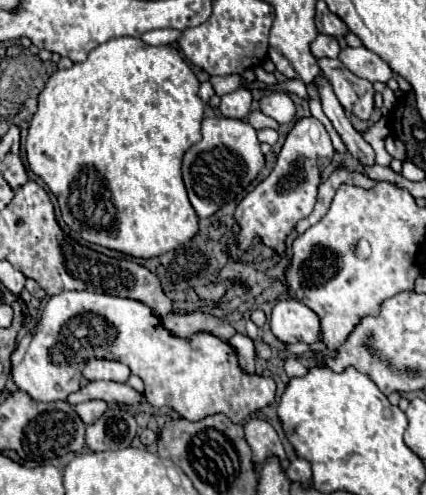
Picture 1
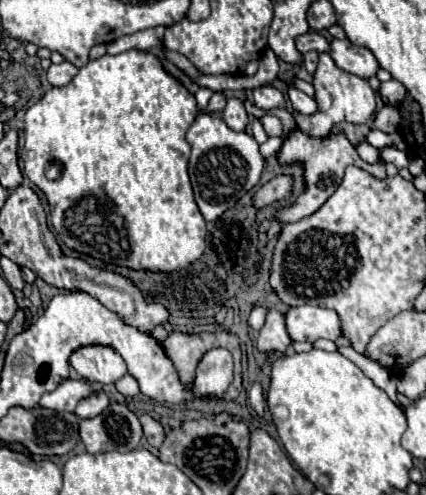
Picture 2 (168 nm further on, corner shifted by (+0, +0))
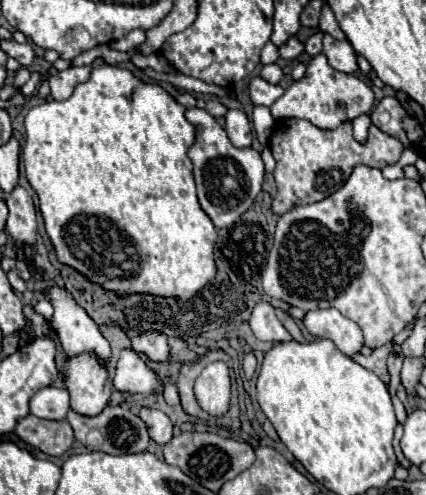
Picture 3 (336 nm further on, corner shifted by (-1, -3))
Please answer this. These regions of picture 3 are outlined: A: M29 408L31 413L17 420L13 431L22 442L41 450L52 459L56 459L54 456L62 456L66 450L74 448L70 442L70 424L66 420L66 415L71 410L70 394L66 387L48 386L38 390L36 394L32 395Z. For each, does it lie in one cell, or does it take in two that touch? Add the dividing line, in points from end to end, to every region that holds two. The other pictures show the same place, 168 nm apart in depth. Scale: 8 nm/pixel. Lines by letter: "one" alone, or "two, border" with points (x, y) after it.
A: two, border (31, 414), (46, 419), (65, 419)

